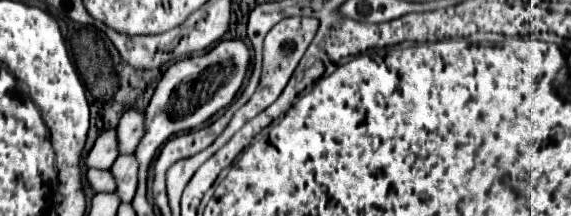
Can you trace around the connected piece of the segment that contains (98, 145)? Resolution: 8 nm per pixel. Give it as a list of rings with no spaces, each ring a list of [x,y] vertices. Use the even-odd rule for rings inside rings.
[[[107,130],[103,134],[99,134],[99,138],[95,140],[95,146],[91,148],[91,152],[85,158],[85,164],[89,168],[111,168],[115,158],[119,156],[117,150],[117,130]]]

